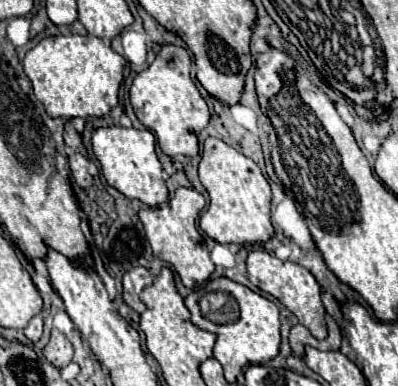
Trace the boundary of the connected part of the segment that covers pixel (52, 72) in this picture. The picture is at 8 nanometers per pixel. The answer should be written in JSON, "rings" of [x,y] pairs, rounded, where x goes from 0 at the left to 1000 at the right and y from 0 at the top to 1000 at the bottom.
{"rings":[[[118,93],[78,124],[58,155],[68,202],[83,218],[93,259],[128,306],[224,306],[264,301],[294,275],[294,244],[309,207],[314,150],[284,135],[244,93]]]}

